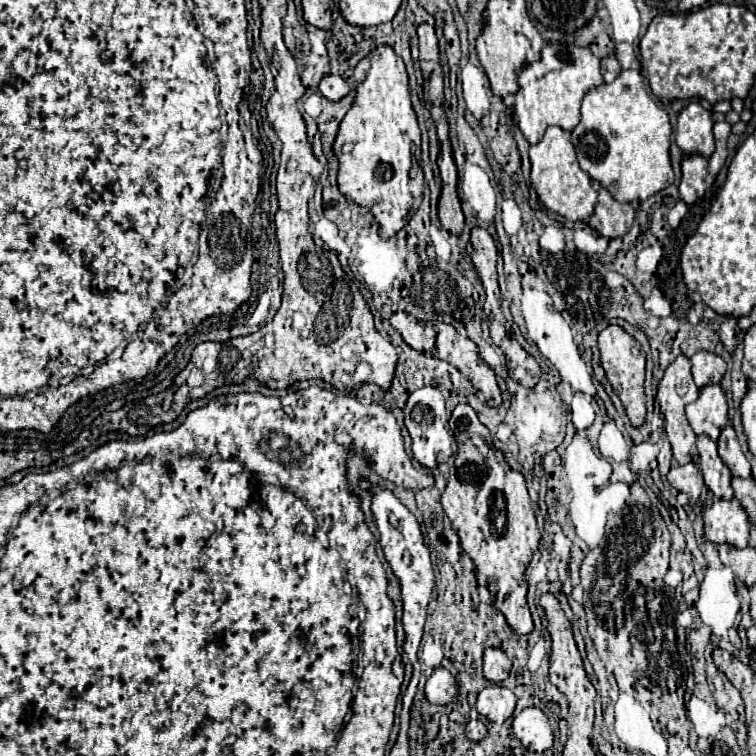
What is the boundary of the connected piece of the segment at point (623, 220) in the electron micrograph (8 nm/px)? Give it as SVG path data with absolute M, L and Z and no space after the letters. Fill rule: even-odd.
M596 185L598 189L598 205L592 213L592 217L588 219L588 225L592 229L596 229L600 235L614 239L614 237L622 237L624 233L628 233L628 229L634 223L634 209L630 203L620 203L616 201L604 187Z

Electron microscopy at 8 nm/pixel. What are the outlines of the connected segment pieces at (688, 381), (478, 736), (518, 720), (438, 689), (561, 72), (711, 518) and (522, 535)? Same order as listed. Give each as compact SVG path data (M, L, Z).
M680 355L666 371L664 371L664 377L658 385L658 395L656 395L656 401L660 403L660 413L664 415L664 429L666 429L666 435L668 435L668 441L672 445L672 453L674 453L674 459L680 463L680 465L686 465L686 463L692 463L698 459L698 451L696 451L696 433L692 431L688 419L686 419L686 413L684 413L684 407L692 401L698 399L698 387L692 379L692 373L690 373L690 359Z
M470 719L466 725L466 737L474 743L482 741L486 737L486 725L480 719Z
M528 707L514 717L512 733L522 741L522 745L530 753L542 753L550 749L554 741L554 733L548 717L544 715L542 709L536 707Z
M434 669L434 673L426 681L426 699L434 705L450 703L458 693L458 683L448 669Z
M558 43L544 45L542 59L526 65L518 77L520 89L516 93L514 115L526 141L530 145L538 143L550 125L572 131L580 121L580 103L584 95L602 83L600 61L590 53L590 49L564 49Z
M736 499L716 501L704 513L704 539L710 543L728 543L746 547L750 535L750 521Z
M466 403L456 405L450 417L450 429L458 441L456 479L448 479L442 493L442 509L452 521L464 551L476 565L478 585L494 589L494 605L506 617L506 623L516 633L534 629L526 603L528 583L524 579L526 565L538 549L540 531L536 527L534 505L530 501L524 475L514 471L500 449L492 445L490 431L478 421L474 409Z

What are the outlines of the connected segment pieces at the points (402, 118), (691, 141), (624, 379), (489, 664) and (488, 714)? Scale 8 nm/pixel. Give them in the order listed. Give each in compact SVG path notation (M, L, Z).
M380 45L356 65L354 79L356 79L356 99L348 109L348 113L344 115L344 119L340 121L332 145L332 151L340 163L338 189L348 201L366 207L372 213L374 221L378 223L380 237L390 239L416 213L424 189L424 173L420 167L420 127L410 103L408 73L404 61L394 53L394 49L388 45Z
M692 101L680 115L676 125L676 145L684 155L702 153L710 157L714 153L714 135L712 135L712 115L698 101Z
M608 325L604 331L600 331L598 347L602 353L602 367L606 371L606 377L612 383L614 391L620 395L630 423L634 427L640 427L644 423L644 417L646 417L646 393L644 393L646 353L642 351L640 343L618 325Z
M486 649L484 651L484 677L492 683L502 683L510 673L512 661L506 657L502 649Z
M492 685L482 689L476 699L478 713L494 723L504 723L506 719L510 719L514 707L516 707L516 695L502 685Z

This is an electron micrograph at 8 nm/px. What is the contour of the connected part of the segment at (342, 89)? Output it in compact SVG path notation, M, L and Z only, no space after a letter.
M324 75L322 81L320 81L320 93L330 99L330 101L338 101L342 99L346 93L350 91L348 83L340 77L340 75Z

